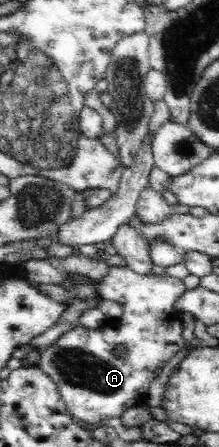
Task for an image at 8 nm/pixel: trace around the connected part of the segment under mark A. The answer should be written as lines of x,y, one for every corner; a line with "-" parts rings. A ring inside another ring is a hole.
110,266
108,271
98,281
99,295
104,299
118,302
123,307
123,316
118,320
109,320
102,329
86,330
81,325
70,328
52,345
42,349
36,362
38,369
56,384
68,415
88,428
100,426
104,420
118,417
131,407
147,404
150,380
154,378
156,370
166,364
176,352
183,350
187,344
176,328
180,315
174,311
174,304
185,292
185,286
179,278
166,275
138,275
126,266
-
120,344
126,346
126,352
122,356
116,354
116,346

